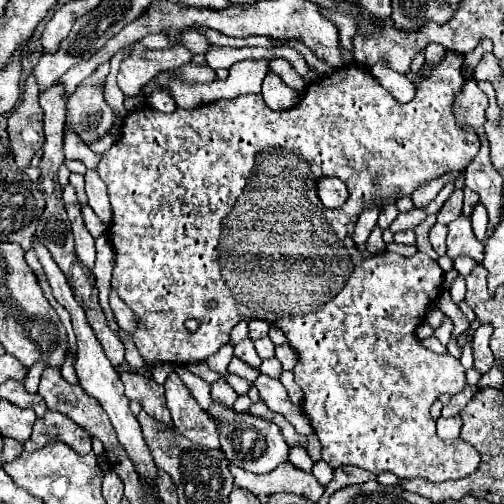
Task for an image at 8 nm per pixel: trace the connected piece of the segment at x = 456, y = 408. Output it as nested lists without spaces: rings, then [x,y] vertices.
[[[466,386],[462,392],[458,392],[458,394],[454,394],[452,396],[452,400],[442,408],[442,418],[450,418],[450,416],[456,416],[466,404],[468,404],[468,400],[476,394],[476,386]]]

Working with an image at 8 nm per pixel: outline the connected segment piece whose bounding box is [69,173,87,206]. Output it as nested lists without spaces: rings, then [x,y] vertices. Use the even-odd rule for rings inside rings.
[[[71,173],[69,176],[69,183],[76,190],[77,198],[80,204],[82,204],[82,206],[87,205],[84,176],[77,173]]]

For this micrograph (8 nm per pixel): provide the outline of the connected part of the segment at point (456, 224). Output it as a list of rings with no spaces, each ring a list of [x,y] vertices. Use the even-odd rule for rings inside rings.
[[[460,216],[448,224],[448,256],[454,260],[460,254],[470,256],[476,262],[482,262],[484,258],[484,246],[472,232],[470,216]]]

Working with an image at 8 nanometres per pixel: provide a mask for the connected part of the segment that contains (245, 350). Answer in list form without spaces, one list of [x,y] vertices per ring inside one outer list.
[[[244,338],[244,340],[240,340],[234,346],[234,356],[238,356],[240,360],[244,360],[246,364],[250,364],[254,368],[260,368],[260,362],[262,360],[260,360],[260,356],[258,356],[258,352],[254,348],[254,342],[250,338]]]

